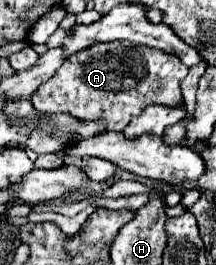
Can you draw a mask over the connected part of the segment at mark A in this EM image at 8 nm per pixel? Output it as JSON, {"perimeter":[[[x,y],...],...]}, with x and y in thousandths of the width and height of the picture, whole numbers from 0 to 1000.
{"perimeter":[[[532,151],[431,166],[319,211],[255,287],[171,332],[144,385],[162,415],[208,438],[310,423],[366,453],[486,460],[495,498],[569,498],[597,453],[699,392],[829,408],[847,392],[838,302],[866,279],[875,257],[801,204]]]}

